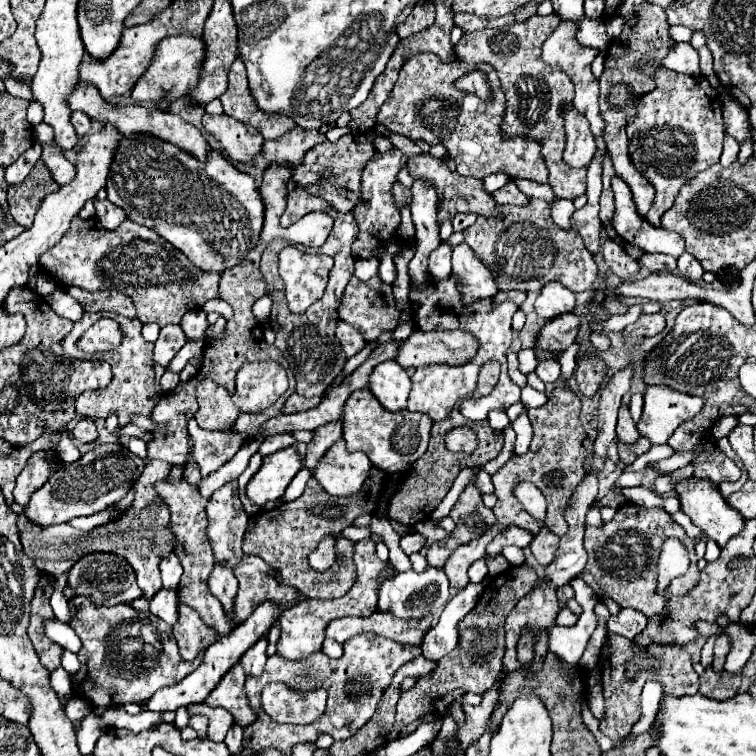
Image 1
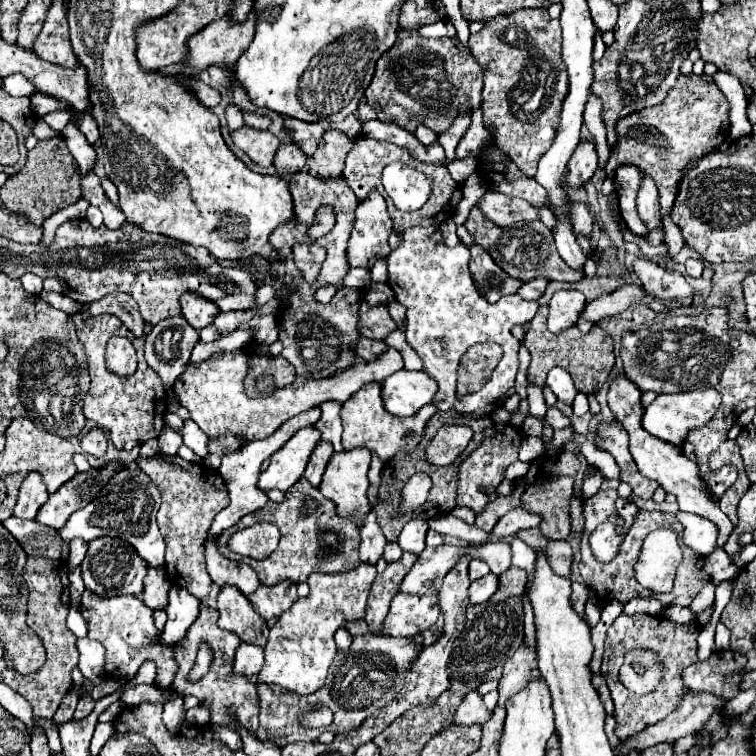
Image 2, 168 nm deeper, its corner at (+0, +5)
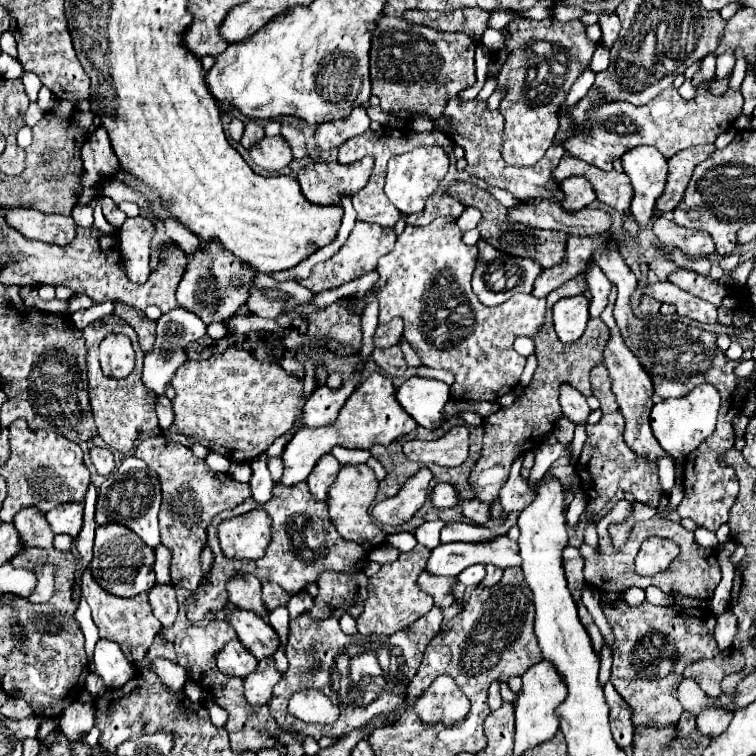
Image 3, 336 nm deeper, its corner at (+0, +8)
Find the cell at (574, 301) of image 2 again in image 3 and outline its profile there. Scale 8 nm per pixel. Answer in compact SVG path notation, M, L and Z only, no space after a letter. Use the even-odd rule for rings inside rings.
M570 296L554 306L554 328L562 342L576 342L588 322L588 298Z

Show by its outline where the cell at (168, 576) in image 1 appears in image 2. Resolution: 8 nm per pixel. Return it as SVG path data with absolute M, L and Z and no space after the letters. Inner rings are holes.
M124 469L116 473L116 477L112 477L112 483L108 483L104 491L100 491L100 495L92 503L88 503L88 507L72 513L66 525L60 529L60 533L64 541L72 541L76 537L84 539L86 543L100 537L116 537L128 541L146 563L150 563L156 569L164 569L166 543L156 525L158 507L160 495L156 491L156 485L148 479L148 475L144 475L144 471L140 469Z

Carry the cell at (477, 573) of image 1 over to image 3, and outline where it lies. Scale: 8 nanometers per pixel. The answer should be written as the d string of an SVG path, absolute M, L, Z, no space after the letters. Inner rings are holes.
M474 564L474 566L470 566L468 570L460 572L460 574L458 574L458 580L460 580L462 584L466 584L466 586L478 586L478 584L484 580L484 576L486 576L484 566L482 566L482 564Z

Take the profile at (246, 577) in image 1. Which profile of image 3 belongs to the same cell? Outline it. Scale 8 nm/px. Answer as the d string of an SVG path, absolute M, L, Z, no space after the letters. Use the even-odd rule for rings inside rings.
M264 582L262 584L262 602L266 604L266 608L272 612L280 606L286 606L286 602L290 600L288 592L284 592L284 588L280 588L274 582Z

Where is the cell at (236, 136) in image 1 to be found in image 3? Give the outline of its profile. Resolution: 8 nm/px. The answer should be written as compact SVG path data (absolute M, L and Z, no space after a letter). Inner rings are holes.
M266 136L260 144L252 146L250 156L260 168L270 172L278 172L294 160L292 150L288 148L288 142L282 136L274 136L274 138Z

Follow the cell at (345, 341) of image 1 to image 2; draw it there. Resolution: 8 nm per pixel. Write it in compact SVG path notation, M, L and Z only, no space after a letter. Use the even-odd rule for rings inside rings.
M358 337L356 341L356 355L362 357L364 361L372 361L376 359L376 355L380 355L380 351L384 351L384 341L374 341L368 337Z

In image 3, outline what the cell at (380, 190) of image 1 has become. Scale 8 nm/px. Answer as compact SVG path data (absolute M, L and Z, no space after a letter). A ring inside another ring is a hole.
M356 222L354 230L350 232L348 240L344 242L344 246L326 262L320 262L312 268L312 274L310 278L304 282L304 286L308 286L312 292L322 292L322 290L332 290L332 288L338 288L366 272L372 272L378 264L378 260L388 254L392 248L394 248L394 242L396 242L396 234L394 234L394 228L384 228L378 224L364 224L364 222Z

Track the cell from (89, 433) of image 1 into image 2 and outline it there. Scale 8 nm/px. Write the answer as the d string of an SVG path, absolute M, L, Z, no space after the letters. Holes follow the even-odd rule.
M90 429L82 441L80 441L80 447L84 453L90 453L94 457L102 457L106 453L106 445L108 445L108 437L102 429Z

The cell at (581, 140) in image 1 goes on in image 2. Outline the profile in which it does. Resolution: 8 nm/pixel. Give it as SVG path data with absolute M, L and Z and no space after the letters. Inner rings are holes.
M580 139L574 155L568 161L566 181L572 187L582 187L594 175L596 167L598 167L598 155L594 143L588 139Z

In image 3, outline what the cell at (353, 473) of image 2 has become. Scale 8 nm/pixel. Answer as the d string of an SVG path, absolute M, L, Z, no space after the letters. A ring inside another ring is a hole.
M358 464L358 466L342 466L340 474L336 478L336 484L332 484L330 492L328 492L328 506L330 506L330 520L334 522L338 534L344 540L356 542L360 546L364 546L366 550L372 550L380 544L384 544L388 532L384 532L382 528L378 528L370 514L368 508L374 502L378 492L378 480L374 476L374 472L368 468L368 464Z

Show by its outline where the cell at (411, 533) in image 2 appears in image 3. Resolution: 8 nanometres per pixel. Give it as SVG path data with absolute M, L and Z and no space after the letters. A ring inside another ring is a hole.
M426 522L420 528L416 528L416 538L420 544L424 544L426 548L436 548L440 544L440 530L444 528L444 524L440 522Z

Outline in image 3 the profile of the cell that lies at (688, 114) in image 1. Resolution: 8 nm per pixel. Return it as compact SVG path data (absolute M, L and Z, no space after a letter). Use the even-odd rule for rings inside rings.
M706 86L696 90L692 100L684 100L676 88L666 88L646 106L632 106L628 102L604 102L594 106L594 94L600 94L598 88L592 88L572 110L572 136L564 142L564 148L578 160L584 160L600 170L612 168L612 158L622 156L624 152L648 144L656 146L664 158L672 158L684 148L698 144L712 144L718 138L718 132L726 132L742 112L742 94L740 90L728 90L724 96L716 98L708 92ZM590 120L590 132L586 124Z

